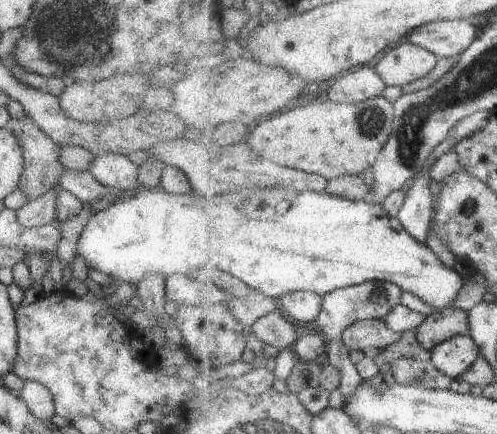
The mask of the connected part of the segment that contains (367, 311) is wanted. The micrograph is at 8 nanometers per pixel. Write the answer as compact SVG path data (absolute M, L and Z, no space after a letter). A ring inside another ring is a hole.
M371 281L364 285L353 285L326 294L323 297L322 309L318 314L317 324L322 331L323 340L326 342L327 348L331 348L329 350L331 364L351 364L351 360L347 356L335 356L335 352L345 350L345 347L347 348L342 341L342 334L348 326L365 319L384 319L396 305L400 304L403 293L400 286L395 283ZM333 346L337 346L337 348L333 348Z

